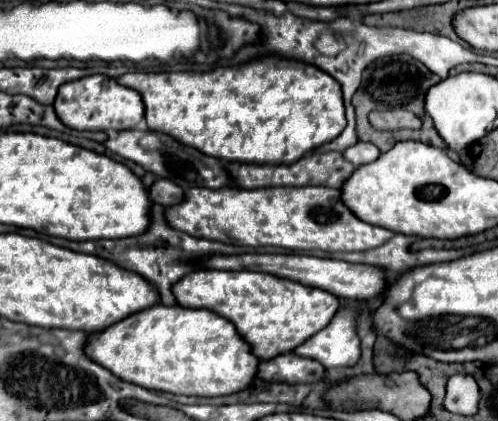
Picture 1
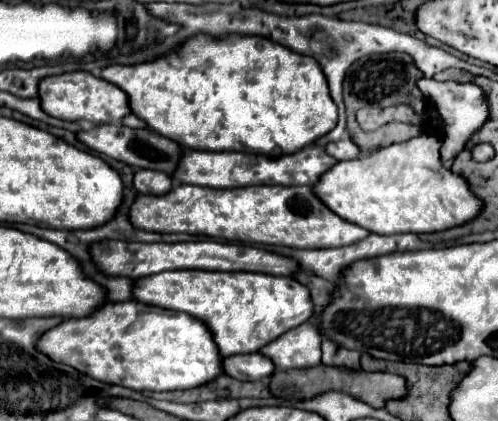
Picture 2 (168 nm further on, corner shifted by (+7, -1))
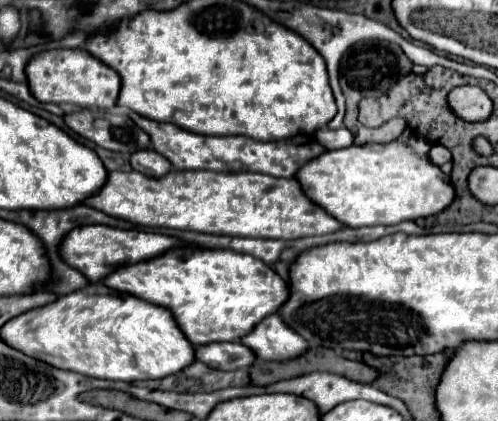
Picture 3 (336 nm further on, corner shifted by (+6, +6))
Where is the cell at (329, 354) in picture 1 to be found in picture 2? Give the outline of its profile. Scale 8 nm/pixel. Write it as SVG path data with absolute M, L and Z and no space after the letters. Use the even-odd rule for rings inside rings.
M305 322L289 332L283 332L283 336L265 344L259 352L271 358L277 368L311 368L311 366L321 364L321 336L311 322Z

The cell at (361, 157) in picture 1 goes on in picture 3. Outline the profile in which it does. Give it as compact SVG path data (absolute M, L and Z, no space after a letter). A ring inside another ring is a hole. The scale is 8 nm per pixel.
M346 127L336 129L336 131L320 129L320 131L316 131L316 141L320 141L326 149L344 149L354 143L354 137Z

